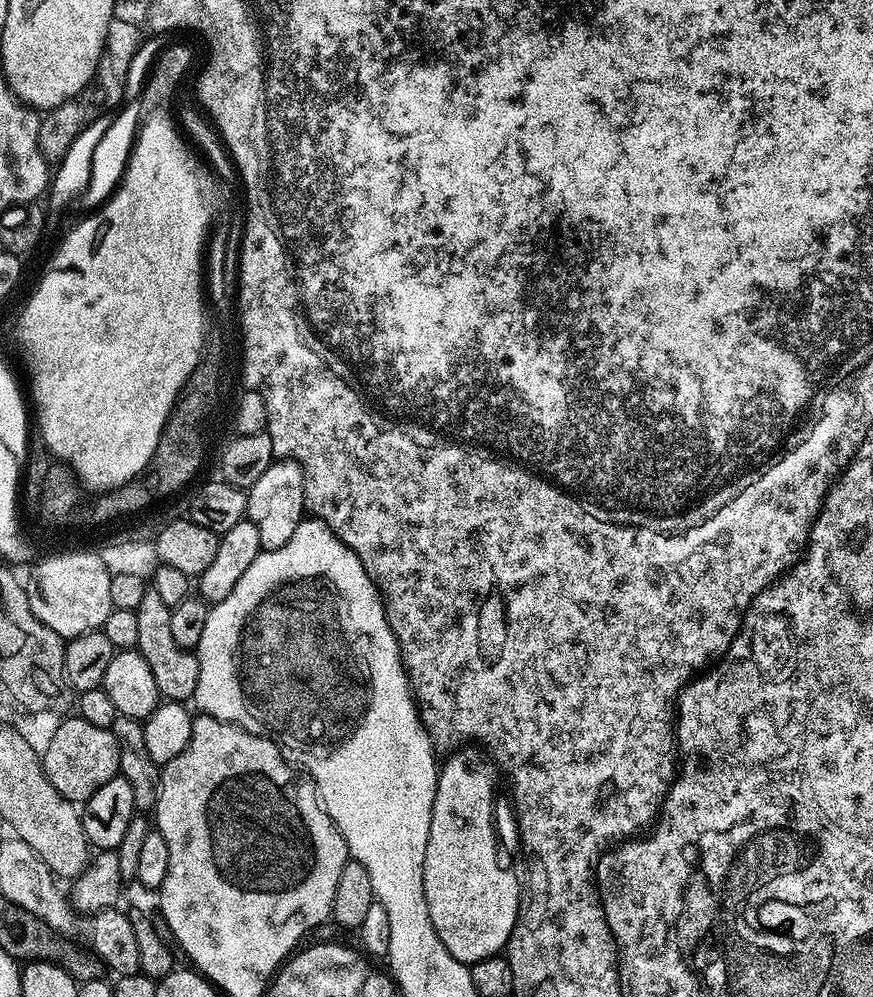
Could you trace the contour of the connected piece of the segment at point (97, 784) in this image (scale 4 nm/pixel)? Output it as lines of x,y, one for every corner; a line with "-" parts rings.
72,714
52,732
48,745
42,748
42,763
46,778
66,798
77,806
83,806
94,794
94,790
106,786
120,770
120,751
111,728
94,726
78,714

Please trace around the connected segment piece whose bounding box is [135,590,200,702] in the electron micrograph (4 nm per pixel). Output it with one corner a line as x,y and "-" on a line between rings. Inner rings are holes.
146,590
142,602
138,602
135,613
138,618
138,642
135,651
140,652
142,658
146,658
161,697
168,702
191,701
196,695
200,663
193,649
180,648
178,642
174,642
170,631
172,609
166,606
166,602
162,602
162,597
158,593

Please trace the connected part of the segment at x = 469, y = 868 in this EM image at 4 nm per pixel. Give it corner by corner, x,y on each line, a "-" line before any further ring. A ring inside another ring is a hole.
460,746
449,756
452,757
445,764
443,761
439,765
436,777
430,834
426,838
424,889
426,902
430,906
430,922
434,922
438,938
442,938
442,946
446,946
446,950
450,950
458,962
471,966
479,960
501,955
507,949
508,939
520,916
522,884
516,881
510,869
500,865
502,849
496,837
492,790
498,768
493,757
480,746

